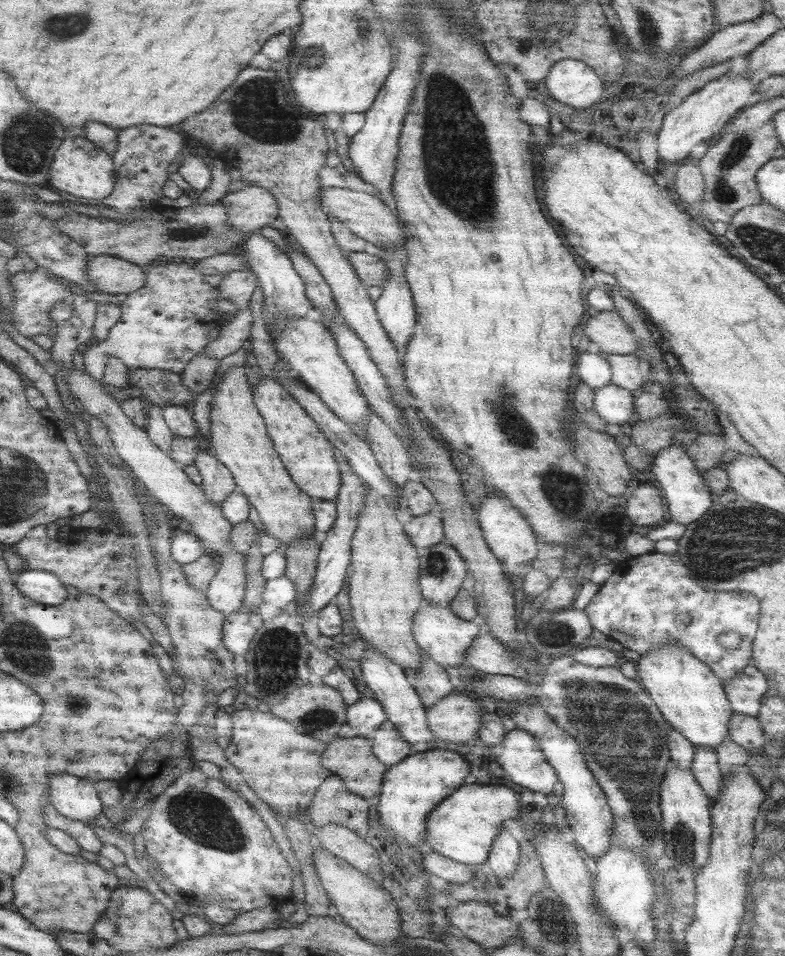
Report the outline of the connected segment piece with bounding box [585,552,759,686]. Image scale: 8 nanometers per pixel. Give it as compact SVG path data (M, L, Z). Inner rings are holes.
M651 552L651 554L643 554L643 556L637 556L637 558L629 558L629 560L621 560L621 562L617 562L613 574L601 584L601 588L597 590L597 594L595 594L595 596L589 600L589 604L585 606L585 614L589 616L591 628L595 628L597 632L605 634L605 636L609 638L609 642L611 642L613 648L627 648L627 650L637 652L639 656L647 656L647 652L651 652L651 650L663 650L663 648L679 646L679 648L687 650L691 656L695 656L697 660L701 660L703 664L707 664L707 668L713 672L713 676L717 676L717 678L721 680L721 684L725 686L725 684L731 684L731 682L739 676L739 672L741 672L745 666L749 666L749 662L751 662L751 640L753 640L753 634L755 634L755 630L757 630L759 602L755 600L755 596L749 596L749 594L743 594L743 592L713 592L713 590L705 590L701 584L697 584L693 578L687 576L687 568L681 564L681 560L679 560L675 554L669 556L669 554L655 554L655 552ZM725 630L733 630L733 632L739 634L741 642L737 644L737 648L733 648L733 650L725 650L725 648L717 642L717 636L723 634Z

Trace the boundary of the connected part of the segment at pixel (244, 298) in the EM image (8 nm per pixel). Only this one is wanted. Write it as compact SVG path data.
M241 270L241 272L231 272L225 274L225 278L215 286L219 290L219 300L229 298L237 310L249 308L249 296L257 288L257 278L253 270Z

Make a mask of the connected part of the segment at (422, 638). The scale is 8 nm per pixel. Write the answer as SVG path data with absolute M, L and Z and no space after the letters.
M427 606L419 608L419 614L415 614L415 622L413 622L413 638L415 638L417 646L421 648L421 652L427 654L427 658L437 662L445 670L463 666L465 652L471 646L471 642L479 636L479 632L481 632L479 626L451 614L449 608L443 608L443 610L441 608L431 608L431 606L429 608Z

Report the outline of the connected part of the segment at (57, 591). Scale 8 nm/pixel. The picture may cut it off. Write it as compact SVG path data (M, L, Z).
M23 570L15 580L15 588L21 592L23 598L51 608L65 604L65 600L71 598L67 594L67 586L51 572Z

